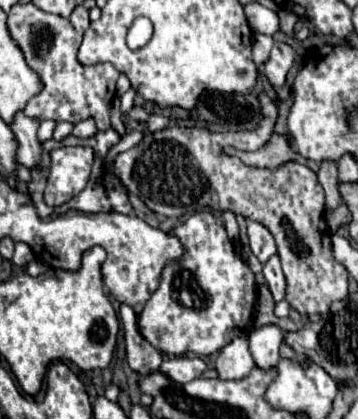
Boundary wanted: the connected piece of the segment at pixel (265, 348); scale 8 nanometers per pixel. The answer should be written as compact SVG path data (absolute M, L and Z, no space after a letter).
M263 325L249 333L249 347L253 359L259 367L273 367L279 361L279 345L283 341L283 331L277 325Z

